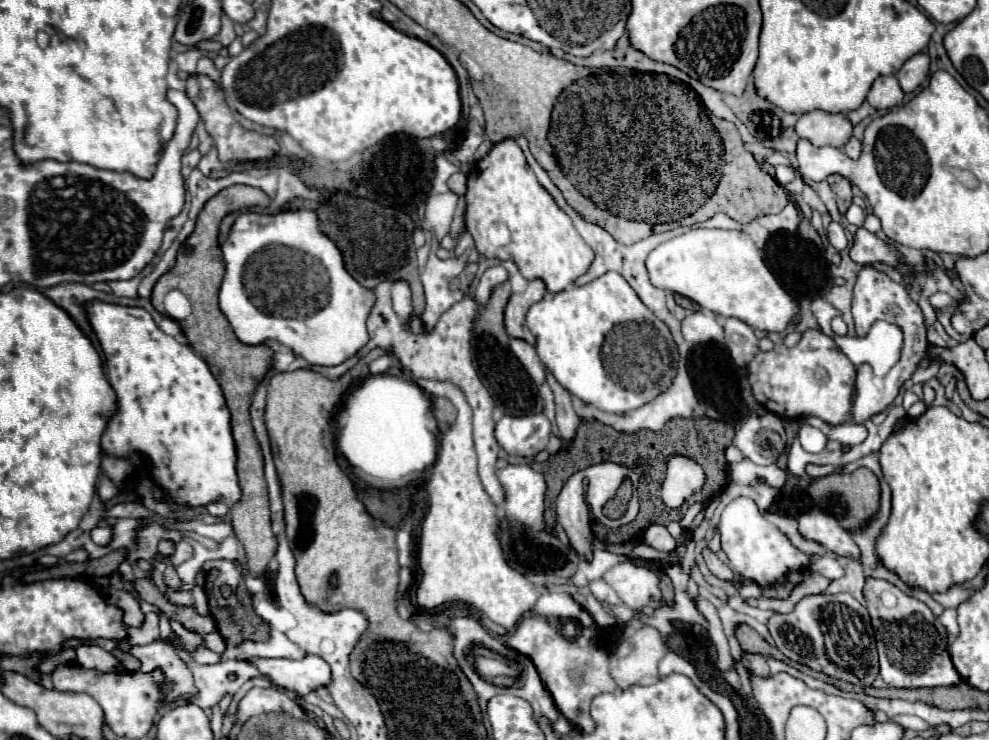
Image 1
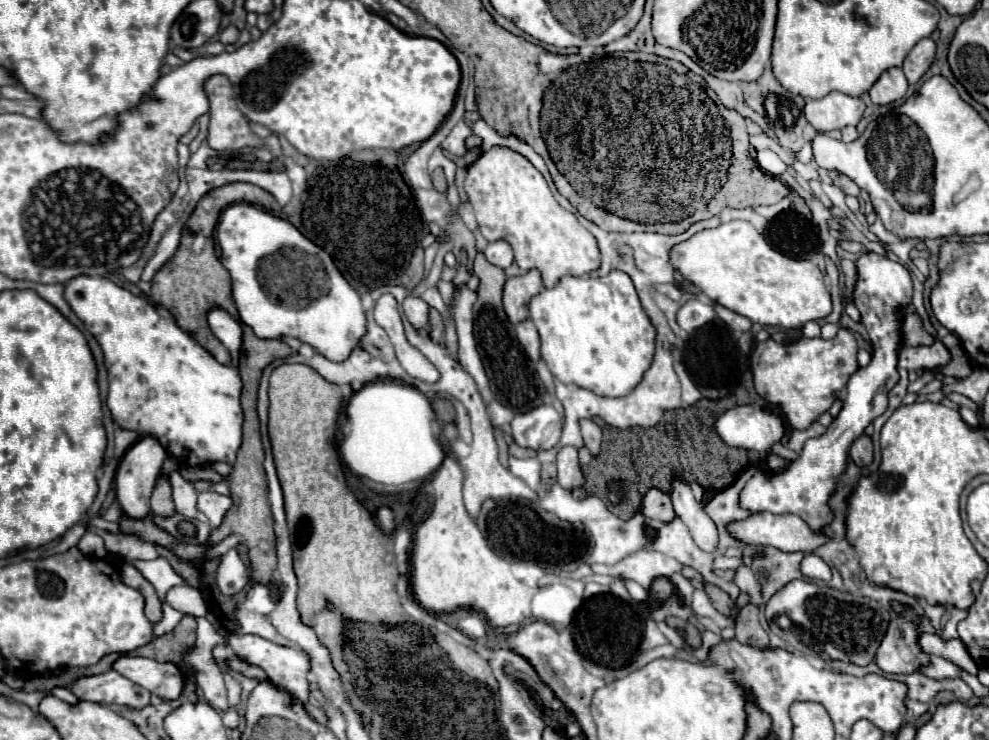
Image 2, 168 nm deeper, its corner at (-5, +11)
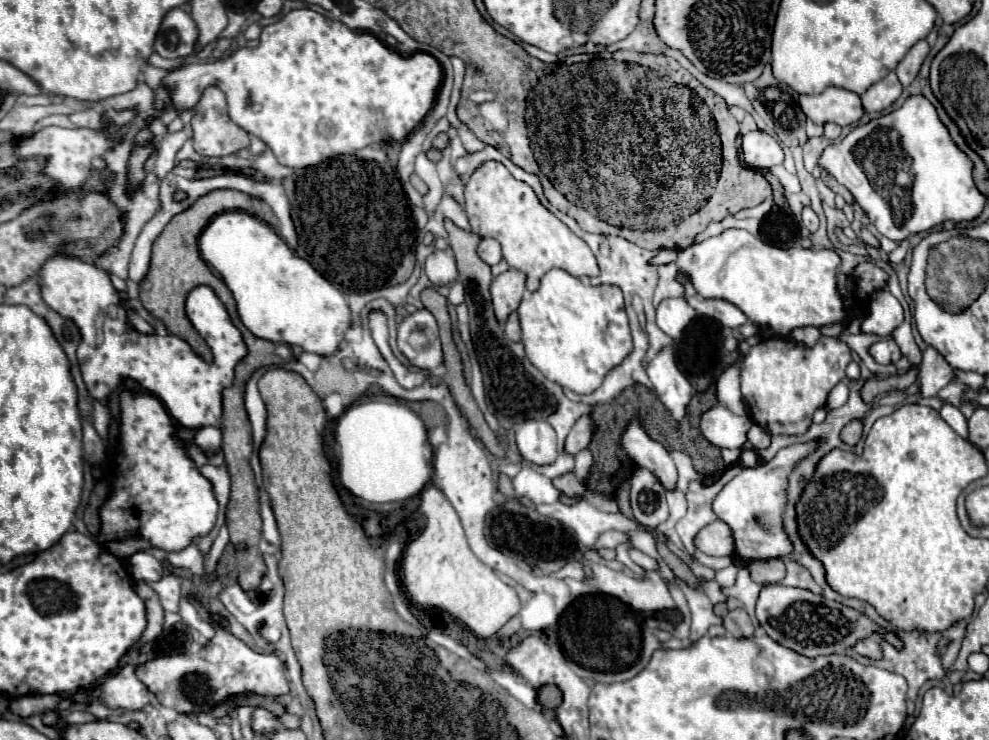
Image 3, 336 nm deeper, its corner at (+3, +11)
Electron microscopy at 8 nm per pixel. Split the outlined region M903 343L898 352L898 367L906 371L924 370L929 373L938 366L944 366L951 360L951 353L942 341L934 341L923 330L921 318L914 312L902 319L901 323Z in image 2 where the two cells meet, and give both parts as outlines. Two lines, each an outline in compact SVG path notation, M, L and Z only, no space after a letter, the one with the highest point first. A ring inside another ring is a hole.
M914 312L902 319L901 323L903 343L911 347L930 346L933 338L923 330L921 318Z
M932 341L930 346L911 347L902 343L898 352L898 367L906 371L924 370L929 373L938 366L944 366L951 360L951 353L945 348L942 341Z

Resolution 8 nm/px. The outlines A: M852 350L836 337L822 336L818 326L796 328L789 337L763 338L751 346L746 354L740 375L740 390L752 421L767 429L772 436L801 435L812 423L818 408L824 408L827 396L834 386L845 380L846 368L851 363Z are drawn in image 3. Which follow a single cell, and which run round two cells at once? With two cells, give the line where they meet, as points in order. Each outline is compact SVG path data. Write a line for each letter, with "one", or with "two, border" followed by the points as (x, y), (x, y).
A: two, border (788, 337), (805, 345), (813, 345), (822, 337)

